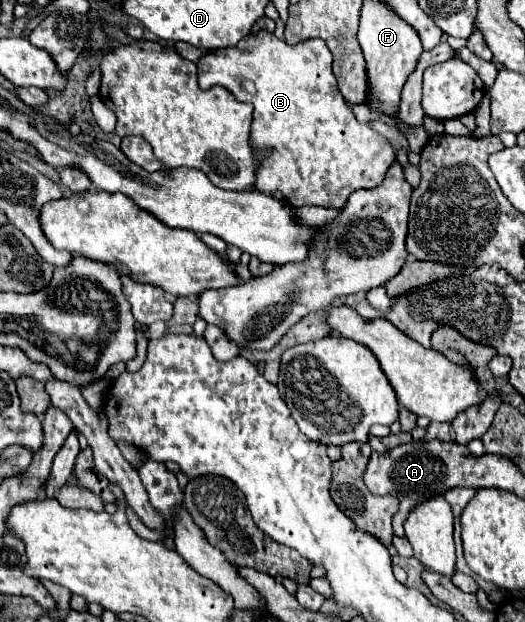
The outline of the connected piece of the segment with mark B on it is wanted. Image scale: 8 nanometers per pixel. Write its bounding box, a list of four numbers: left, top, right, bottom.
[197,31,397,209]

